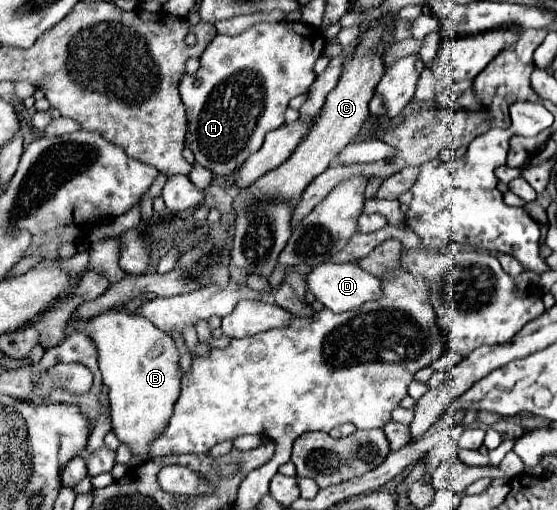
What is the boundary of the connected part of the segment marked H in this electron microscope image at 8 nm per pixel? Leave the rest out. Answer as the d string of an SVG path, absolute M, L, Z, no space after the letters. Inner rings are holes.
M281 21L258 23L236 37L216 35L200 57L200 69L180 81L188 117L186 141L196 163L216 175L230 175L256 153L264 135L284 125L288 101L306 93L316 79L314 63L324 51L322 37L310 25Z

